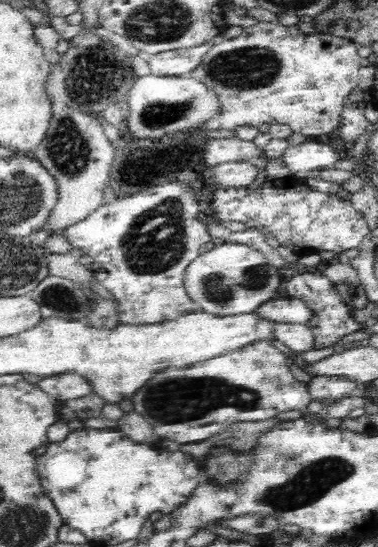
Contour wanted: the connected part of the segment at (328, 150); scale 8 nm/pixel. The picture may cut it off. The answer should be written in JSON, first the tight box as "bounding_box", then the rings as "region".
{"bounding_box":[282,140,343,180],"region":[[[309,140],[301,145],[289,145],[282,159],[291,172],[291,177],[305,180],[314,169],[335,169],[337,163],[343,161],[343,155],[329,143]]]}

